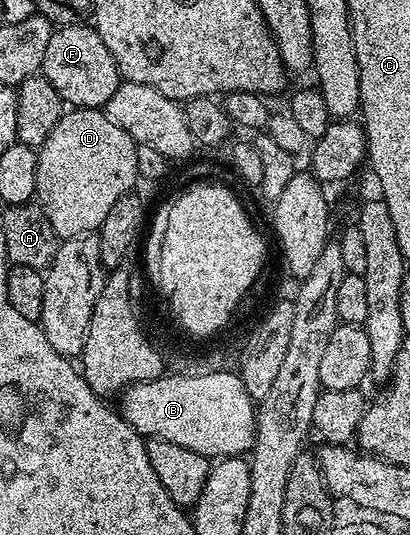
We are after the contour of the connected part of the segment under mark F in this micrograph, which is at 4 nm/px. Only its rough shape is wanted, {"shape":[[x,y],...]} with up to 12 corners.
{"shape":[[94,25],[52,29],[42,77],[98,110],[121,75]]}

